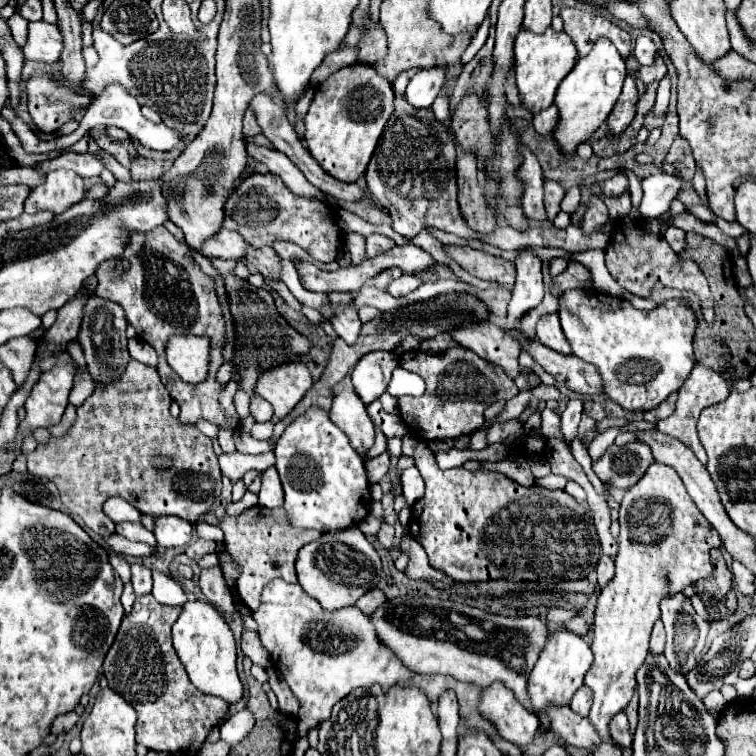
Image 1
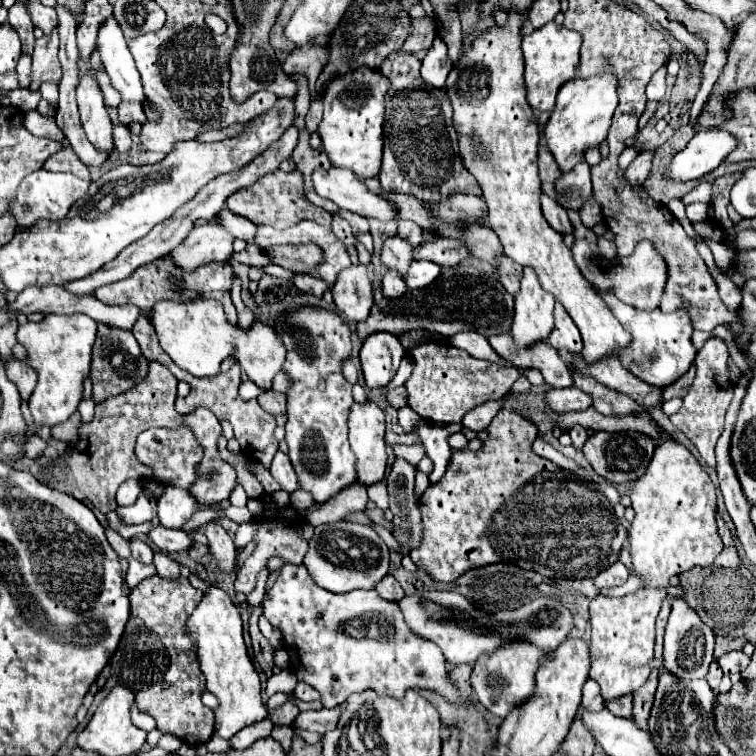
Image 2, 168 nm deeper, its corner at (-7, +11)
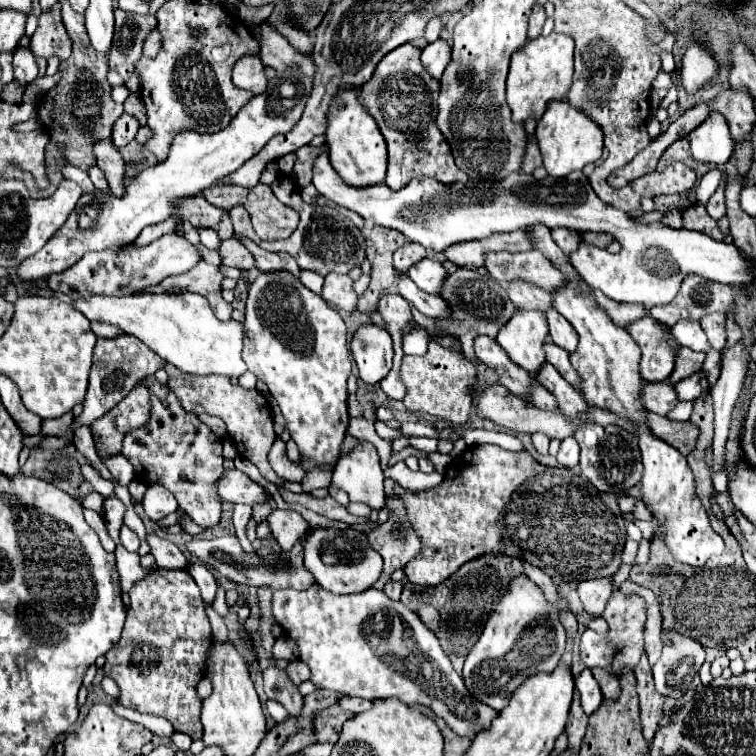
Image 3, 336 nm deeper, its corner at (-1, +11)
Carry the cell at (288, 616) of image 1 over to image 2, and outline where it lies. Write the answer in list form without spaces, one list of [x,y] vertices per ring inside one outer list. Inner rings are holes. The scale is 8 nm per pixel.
[[[283,565],[279,571],[279,577],[275,579],[273,587],[265,593],[263,599],[263,615],[267,621],[281,631],[283,645],[291,657],[291,667],[299,681],[309,683],[315,687],[321,695],[321,703],[327,709],[339,707],[345,703],[345,699],[363,689],[375,689],[381,695],[389,697],[403,697],[405,689],[409,687],[421,687],[421,689],[435,689],[441,695],[445,695],[451,703],[461,703],[457,689],[447,677],[447,661],[437,645],[431,641],[425,641],[411,633],[411,629],[405,625],[403,615],[393,601],[381,599],[375,591],[351,591],[345,595],[335,595],[325,589],[321,589],[313,577],[307,573],[303,565]],[[337,633],[345,635],[345,645],[341,645],[337,639]]]

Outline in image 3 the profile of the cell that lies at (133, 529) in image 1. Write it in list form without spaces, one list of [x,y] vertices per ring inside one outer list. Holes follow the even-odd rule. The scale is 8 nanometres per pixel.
[[[105,497],[103,499],[103,519],[109,531],[109,537],[119,545],[119,527],[123,525],[123,515],[125,515],[125,505],[115,497]]]

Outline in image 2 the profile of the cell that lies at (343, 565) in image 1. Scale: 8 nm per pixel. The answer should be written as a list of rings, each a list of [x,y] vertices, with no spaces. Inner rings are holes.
[[[335,521],[315,527],[303,565],[315,583],[331,593],[373,589],[375,583],[389,573],[389,549],[373,527],[353,521]]]

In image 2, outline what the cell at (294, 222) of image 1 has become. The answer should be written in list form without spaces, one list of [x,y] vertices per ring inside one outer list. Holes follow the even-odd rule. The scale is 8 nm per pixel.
[[[279,169],[273,173],[267,173],[249,189],[239,189],[237,193],[233,193],[227,199],[227,209],[241,217],[247,217],[255,225],[271,225],[275,229],[289,229],[303,219],[317,221],[319,225],[331,225],[333,221],[333,215],[329,211],[319,209],[307,201],[305,191],[303,191],[303,175],[297,169],[291,173],[285,173]]]

